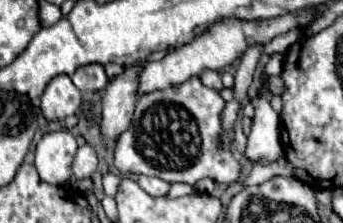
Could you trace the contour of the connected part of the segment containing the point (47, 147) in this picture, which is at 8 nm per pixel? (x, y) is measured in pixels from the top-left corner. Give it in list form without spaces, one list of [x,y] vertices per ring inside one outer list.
[[[50,131],[36,145],[34,167],[42,181],[50,185],[64,185],[72,171],[72,159],[78,145],[70,131]]]

